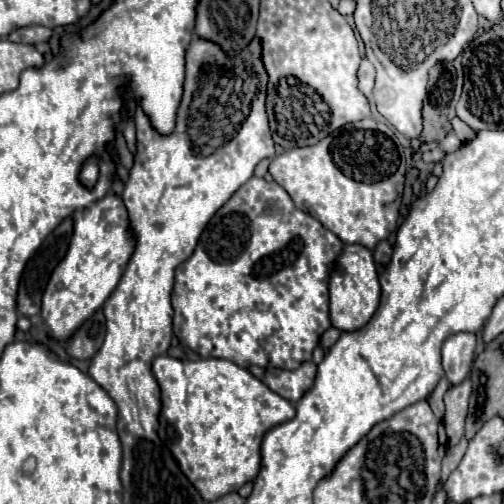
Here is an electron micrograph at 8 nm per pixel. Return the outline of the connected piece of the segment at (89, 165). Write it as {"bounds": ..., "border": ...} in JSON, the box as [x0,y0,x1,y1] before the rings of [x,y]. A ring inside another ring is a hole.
{"bounds":[80,158,98,188],"border":[[[90,158],[90,160],[84,162],[82,172],[80,172],[80,180],[88,188],[92,188],[96,184],[96,180],[98,180],[98,160],[96,158]]]}

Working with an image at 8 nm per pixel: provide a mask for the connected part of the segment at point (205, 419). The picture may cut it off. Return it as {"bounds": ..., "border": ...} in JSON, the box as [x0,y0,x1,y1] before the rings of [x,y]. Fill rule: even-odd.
{"bounds":[152,356,296,502],"border":[[[158,356],[152,362],[152,372],[162,392],[158,436],[206,502],[236,492],[254,480],[260,470],[260,444],[266,430],[292,420],[296,412],[292,402],[228,360],[188,362]]]}

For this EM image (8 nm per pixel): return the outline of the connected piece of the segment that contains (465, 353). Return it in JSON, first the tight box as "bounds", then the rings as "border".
{"bounds":[442,332,476,384],"border":[[[458,332],[450,336],[442,346],[442,366],[450,384],[460,384],[472,366],[476,348],[476,334],[472,332]]]}

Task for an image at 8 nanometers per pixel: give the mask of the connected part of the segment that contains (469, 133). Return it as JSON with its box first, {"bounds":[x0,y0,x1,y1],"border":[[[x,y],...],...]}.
{"bounds":[450,116,476,142],"border":[[[458,116],[456,118],[452,118],[450,120],[452,122],[452,128],[454,128],[454,132],[456,132],[456,136],[462,140],[462,142],[466,142],[466,140],[472,140],[474,136],[476,136],[476,132],[472,130],[472,128],[468,128]]]}

